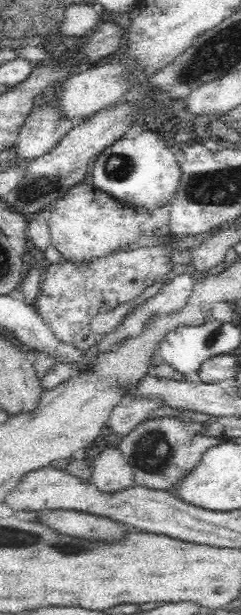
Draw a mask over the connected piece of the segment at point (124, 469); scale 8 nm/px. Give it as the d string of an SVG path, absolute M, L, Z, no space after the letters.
M107 447L93 462L90 483L104 494L121 493L135 486L133 468L118 448Z

